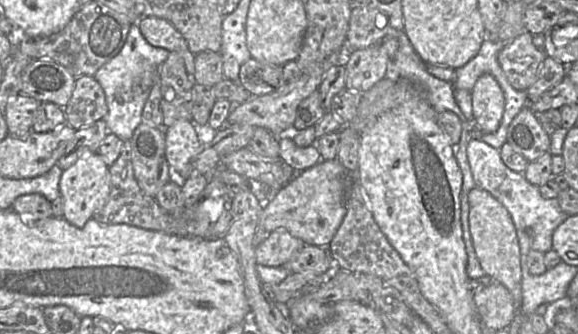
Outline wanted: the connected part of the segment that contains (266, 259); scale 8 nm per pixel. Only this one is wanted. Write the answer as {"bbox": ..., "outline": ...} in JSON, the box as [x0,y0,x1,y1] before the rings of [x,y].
{"bbox":[255,229,305,267],"outline":[[[277,229],[255,249],[259,265],[278,267],[286,264],[305,243],[285,229]]]}

